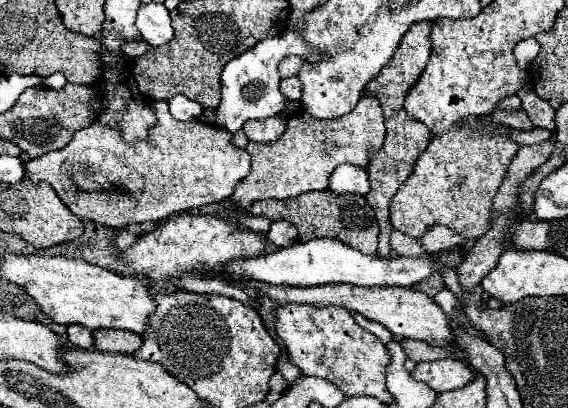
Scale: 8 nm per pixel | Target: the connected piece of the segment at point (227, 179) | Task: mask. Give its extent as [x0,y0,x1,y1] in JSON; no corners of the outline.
[24,101,250,229]

